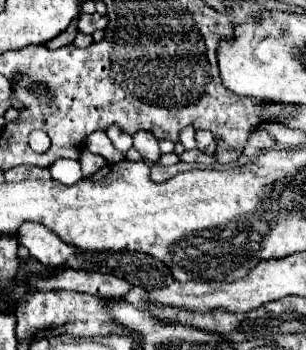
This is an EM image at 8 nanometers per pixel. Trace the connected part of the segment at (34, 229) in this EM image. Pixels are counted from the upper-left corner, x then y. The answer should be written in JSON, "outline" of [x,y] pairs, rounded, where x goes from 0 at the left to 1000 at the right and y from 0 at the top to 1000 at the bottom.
{"outline":[[[78,634],[72,657],[59,657],[59,686],[98,714],[98,731],[170,766],[196,766],[222,737],[248,726],[248,709],[163,669],[163,657],[124,634]]]}

